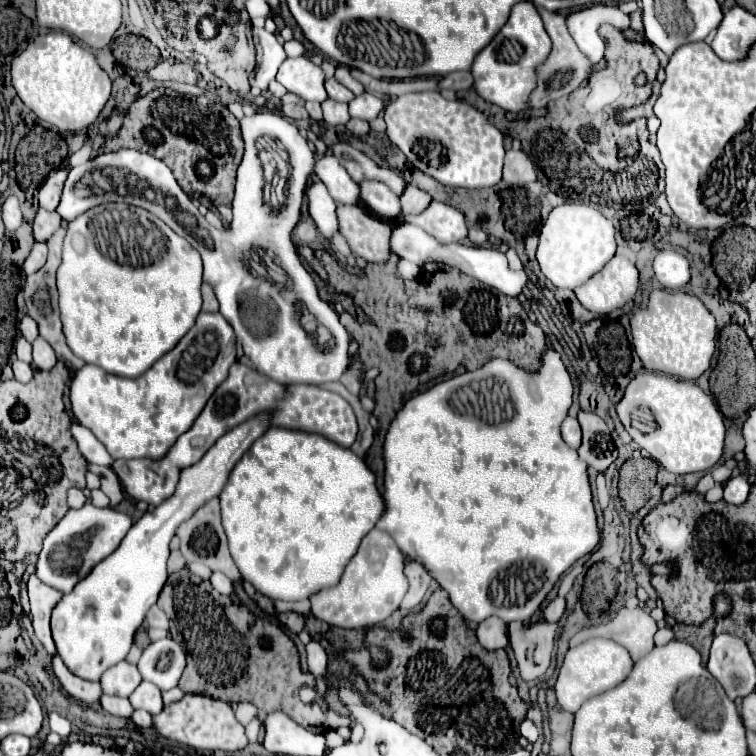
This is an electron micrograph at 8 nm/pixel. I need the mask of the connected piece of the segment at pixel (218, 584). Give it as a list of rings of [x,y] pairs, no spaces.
[[[214,572],[210,576],[210,584],[220,592],[220,594],[232,594],[232,580],[224,576],[222,572]]]

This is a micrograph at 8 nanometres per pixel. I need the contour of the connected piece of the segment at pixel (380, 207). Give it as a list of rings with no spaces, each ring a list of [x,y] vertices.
[[[368,180],[366,184],[360,184],[362,188],[362,202],[382,220],[398,220],[402,214],[400,198],[386,188],[386,184]]]

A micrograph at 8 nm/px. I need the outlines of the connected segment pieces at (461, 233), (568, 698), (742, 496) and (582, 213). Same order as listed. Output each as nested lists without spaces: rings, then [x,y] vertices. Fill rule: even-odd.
[[[436,200],[422,214],[402,216],[400,220],[420,226],[424,232],[434,236],[438,242],[460,242],[468,236],[464,214]]]
[[[590,638],[582,644],[570,648],[564,658],[564,664],[560,668],[556,686],[554,686],[558,704],[568,712],[578,712],[578,708],[586,700],[594,698],[610,688],[616,688],[616,684],[626,680],[626,676],[632,672],[632,666],[634,666],[634,662],[630,658],[630,652],[624,646],[616,644],[614,640]]]
[[[734,474],[724,486],[724,500],[730,504],[744,504],[748,496],[748,480],[740,474]]]
[[[562,204],[556,206],[546,222],[540,228],[540,244],[538,244],[538,264],[544,276],[556,288],[570,288],[588,282],[596,272],[610,262],[616,252],[614,224],[604,218],[596,208],[586,204]]]

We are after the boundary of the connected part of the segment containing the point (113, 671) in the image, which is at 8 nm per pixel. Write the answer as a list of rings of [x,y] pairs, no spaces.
[[[126,660],[108,668],[100,680],[102,690],[106,694],[122,696],[122,698],[128,698],[138,688],[140,682],[142,682],[142,676],[140,676],[138,668]]]

